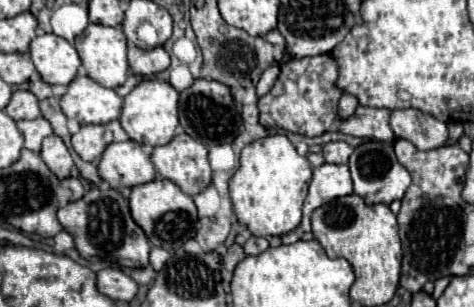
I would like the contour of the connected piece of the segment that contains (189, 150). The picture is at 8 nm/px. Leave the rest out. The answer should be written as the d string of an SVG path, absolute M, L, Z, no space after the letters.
M185 132L177 134L169 144L153 148L151 162L159 176L175 182L189 196L211 184L213 170L207 162L207 148Z

